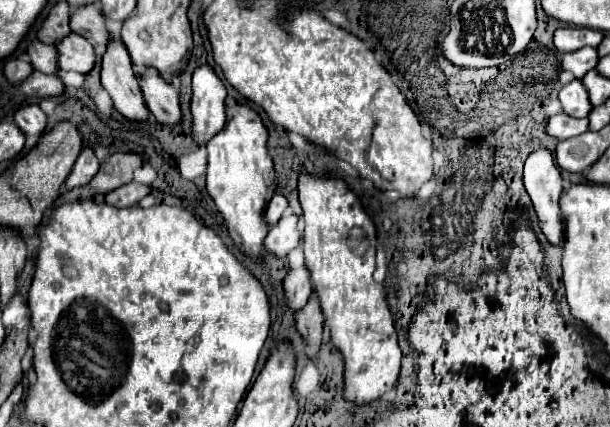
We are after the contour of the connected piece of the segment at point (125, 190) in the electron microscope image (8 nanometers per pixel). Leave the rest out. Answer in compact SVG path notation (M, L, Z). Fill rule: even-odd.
M130 182L130 184L120 186L118 190L112 190L110 194L106 194L106 202L110 206L116 206L116 208L130 208L130 206L136 206L150 192L152 192L150 186L144 186L144 184L138 184L138 182Z

